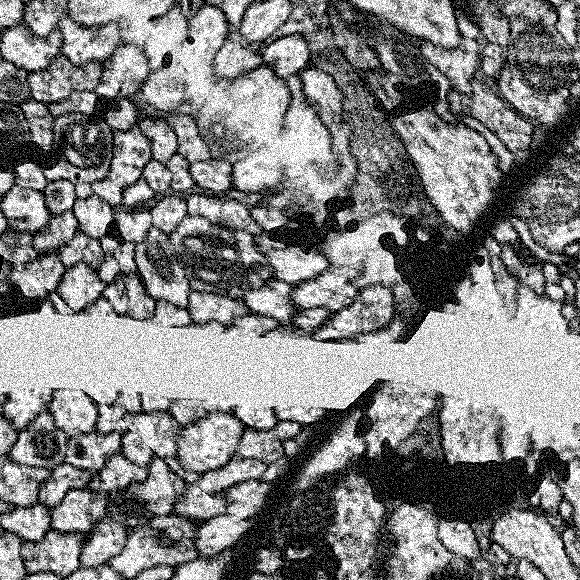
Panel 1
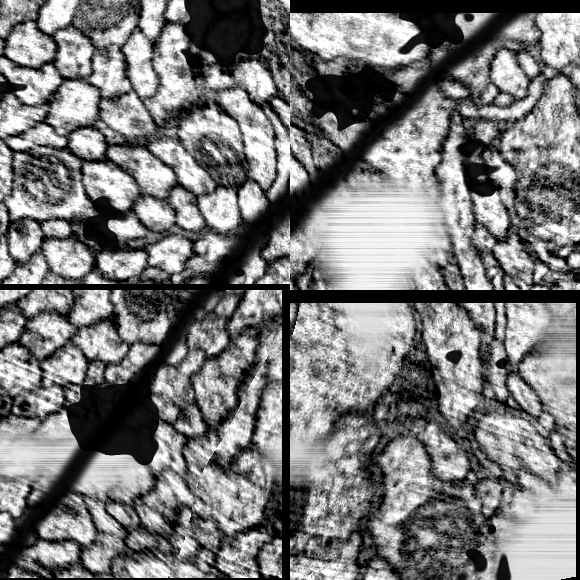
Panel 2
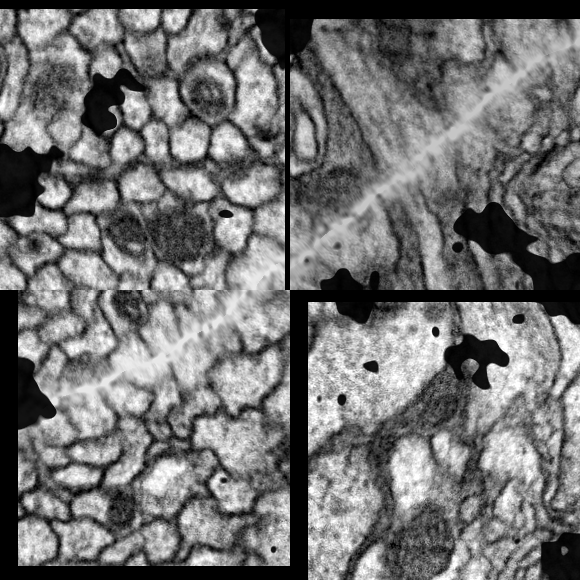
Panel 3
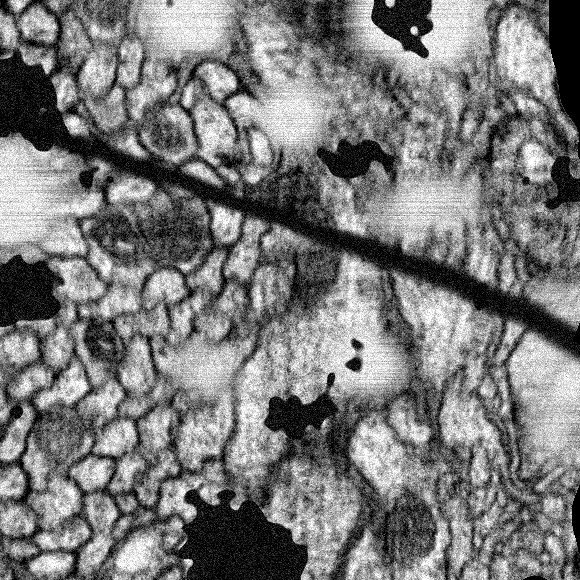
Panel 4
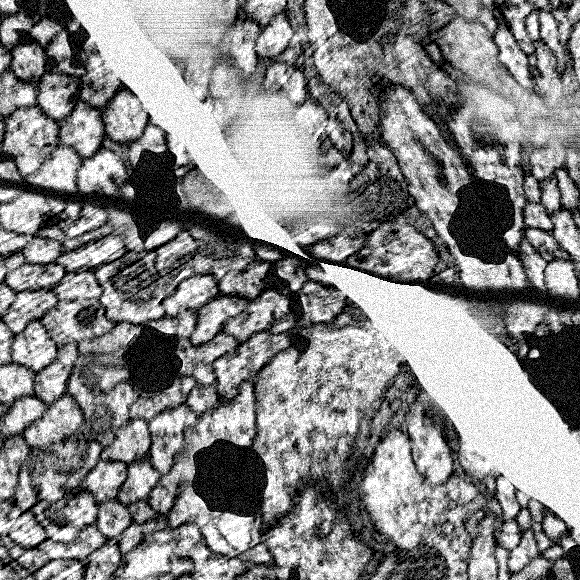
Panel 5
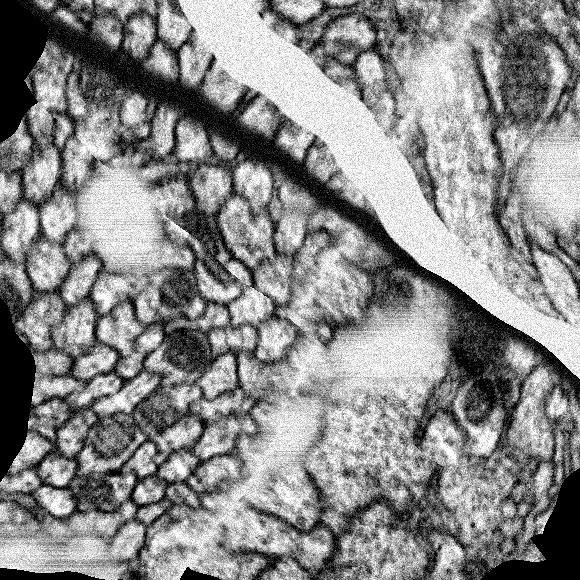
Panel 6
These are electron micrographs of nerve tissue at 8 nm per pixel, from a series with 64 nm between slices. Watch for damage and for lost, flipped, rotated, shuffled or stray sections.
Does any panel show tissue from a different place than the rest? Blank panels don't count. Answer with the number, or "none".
none

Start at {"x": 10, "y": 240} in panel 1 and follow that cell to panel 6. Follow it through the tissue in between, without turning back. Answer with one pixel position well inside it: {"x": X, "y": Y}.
{"x": 47, "y": 267}

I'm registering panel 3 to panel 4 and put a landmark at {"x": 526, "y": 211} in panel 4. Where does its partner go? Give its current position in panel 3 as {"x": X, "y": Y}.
{"x": 562, "y": 205}

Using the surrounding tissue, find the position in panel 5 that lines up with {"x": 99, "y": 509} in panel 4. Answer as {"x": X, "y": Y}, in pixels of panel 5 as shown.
{"x": 111, "y": 517}

